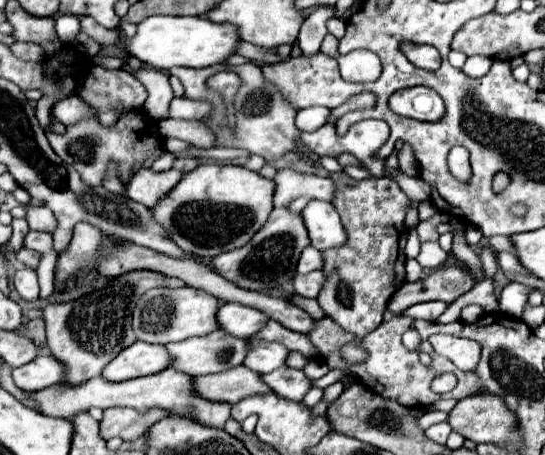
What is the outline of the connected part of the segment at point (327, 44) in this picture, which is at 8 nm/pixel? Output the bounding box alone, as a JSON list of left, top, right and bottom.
[320,34,339,58]

